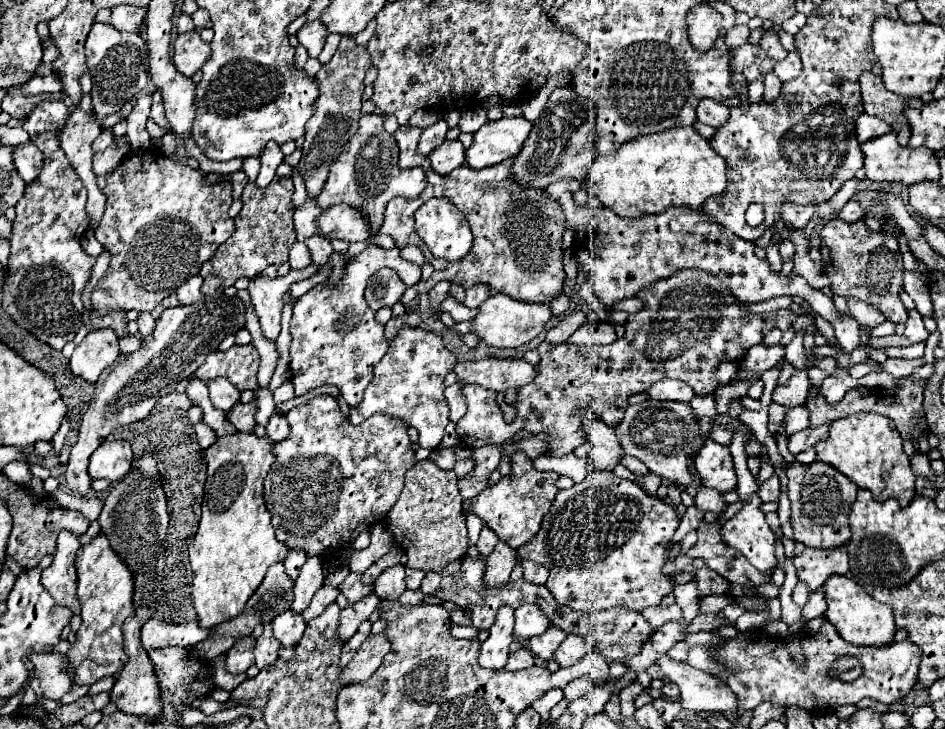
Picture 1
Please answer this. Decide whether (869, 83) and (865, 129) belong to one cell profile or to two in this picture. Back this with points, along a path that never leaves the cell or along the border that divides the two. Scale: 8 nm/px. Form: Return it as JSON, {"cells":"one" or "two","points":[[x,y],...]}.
{"cells":"two","points":[[865,113],[871,114],[872,116],[877,116],[878,118],[885,120],[886,122],[888,122],[888,124],[892,125],[893,131]]}

